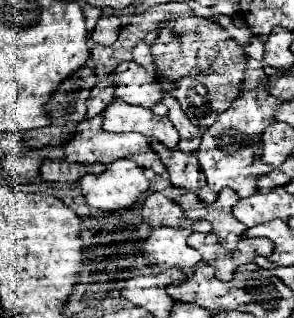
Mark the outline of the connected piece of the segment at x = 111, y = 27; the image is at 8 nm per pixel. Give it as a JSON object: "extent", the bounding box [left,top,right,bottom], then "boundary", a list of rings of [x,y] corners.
{"extent":[91,16,121,46],"boundary":[[[101,16],[95,30],[91,32],[91,40],[97,42],[97,44],[103,44],[103,46],[111,46],[117,36],[119,36],[119,30],[121,30],[121,22],[117,16]]]}

